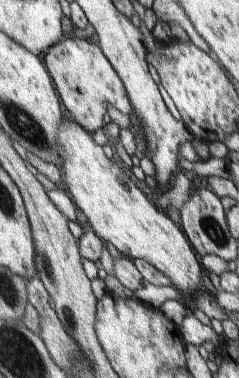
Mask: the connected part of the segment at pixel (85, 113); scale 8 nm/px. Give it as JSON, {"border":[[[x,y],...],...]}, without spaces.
{"border":[[[63,37],[44,57],[50,74],[54,77],[58,94],[62,98],[67,116],[93,133],[103,125],[103,117],[113,105],[127,117],[133,113],[124,83],[101,46],[87,38]]]}

